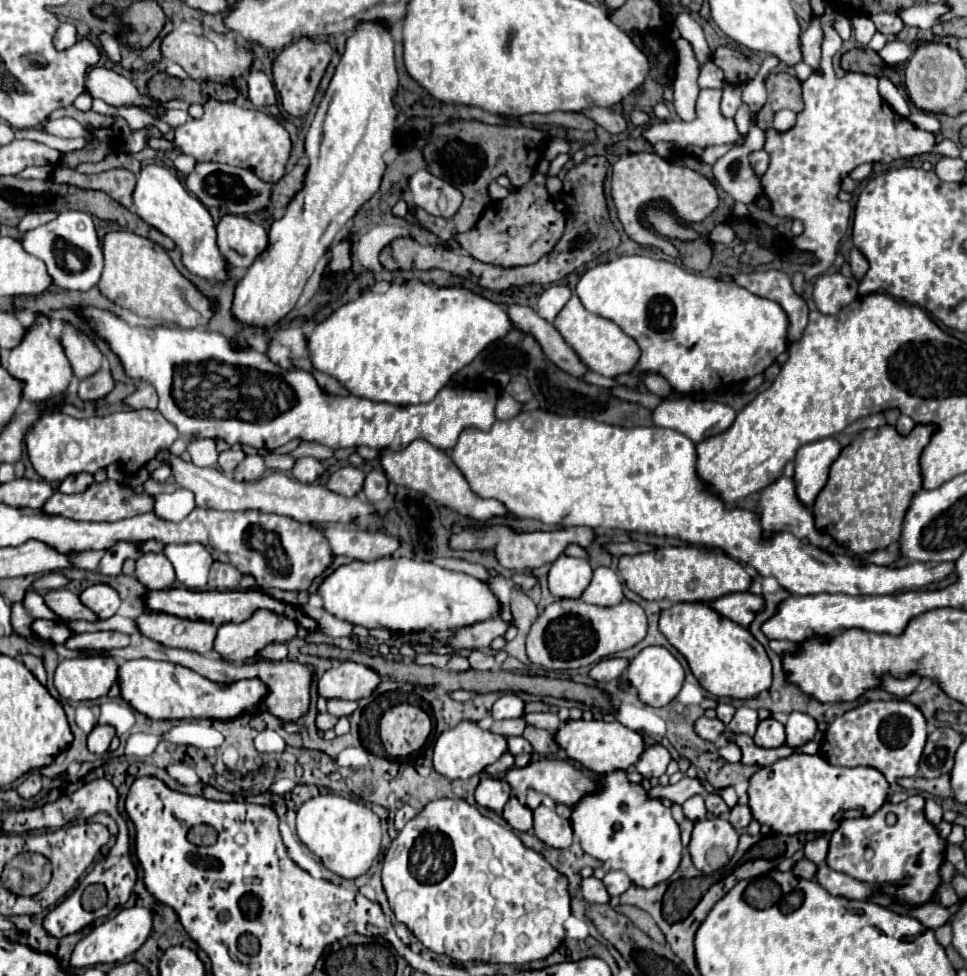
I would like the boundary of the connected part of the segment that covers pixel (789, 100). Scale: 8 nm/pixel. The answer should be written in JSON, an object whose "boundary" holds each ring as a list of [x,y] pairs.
{"boundary":[[[771,73],[767,77],[767,103],[761,107],[761,111],[755,115],[757,125],[767,131],[771,129],[773,115],[781,109],[791,109],[799,113],[803,109],[801,99],[801,81],[787,73]]]}

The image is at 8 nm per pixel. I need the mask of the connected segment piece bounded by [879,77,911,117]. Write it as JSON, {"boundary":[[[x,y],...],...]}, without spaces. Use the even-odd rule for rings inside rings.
{"boundary":[[[887,77],[879,79],[879,93],[883,95],[883,99],[887,99],[887,103],[891,103],[891,107],[895,111],[899,111],[899,115],[909,117],[909,113],[911,113],[909,103],[903,99],[903,95],[899,93],[899,89]]]}

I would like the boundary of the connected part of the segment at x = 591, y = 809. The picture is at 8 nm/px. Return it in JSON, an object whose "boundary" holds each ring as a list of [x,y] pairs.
{"boundary":[[[613,771],[613,773],[607,773],[597,779],[597,791],[583,795],[581,801],[577,805],[573,805],[571,827],[587,855],[603,861],[609,869],[625,871],[637,887],[649,889],[649,887],[655,887],[655,885],[667,881],[675,873],[675,869],[679,867],[681,857],[683,857],[679,825],[675,823],[671,809],[667,805],[663,805],[659,799],[649,797],[649,793],[645,791],[645,787],[641,783],[631,783],[627,779],[625,771]]]}

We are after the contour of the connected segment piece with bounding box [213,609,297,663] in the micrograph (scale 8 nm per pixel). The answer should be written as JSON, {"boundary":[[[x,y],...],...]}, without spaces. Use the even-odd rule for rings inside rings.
{"boundary":[[[259,609],[255,611],[255,615],[243,623],[225,623],[219,627],[217,637],[215,637],[215,651],[219,653],[221,659],[231,661],[231,663],[245,663],[249,659],[253,659],[263,647],[267,647],[269,643],[287,643],[289,639],[293,639],[297,633],[297,623],[287,619],[285,615],[275,615],[267,609]]]}

